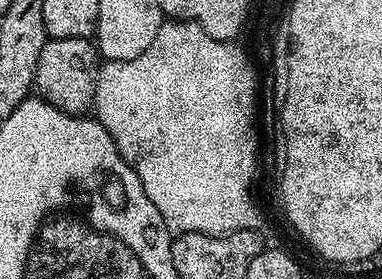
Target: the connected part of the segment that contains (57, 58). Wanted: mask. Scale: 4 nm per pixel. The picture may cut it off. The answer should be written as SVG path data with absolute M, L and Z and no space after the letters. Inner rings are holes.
M49 38L35 68L33 86L45 101L64 114L85 116L94 109L93 93L97 87L99 54L88 38Z

